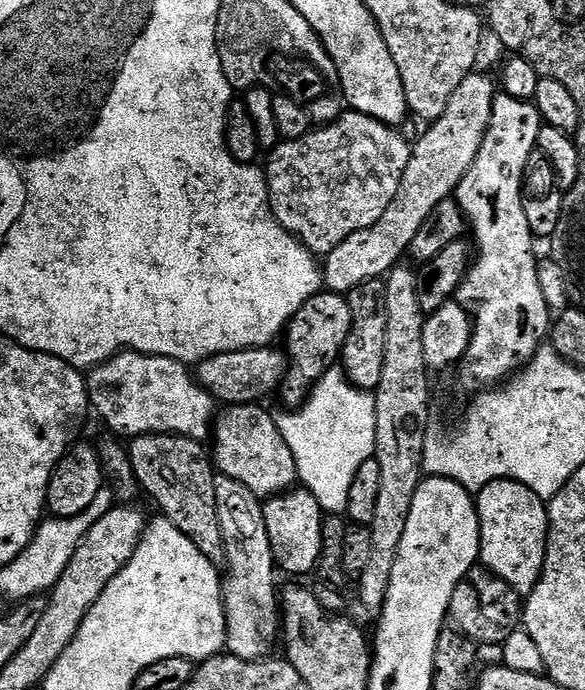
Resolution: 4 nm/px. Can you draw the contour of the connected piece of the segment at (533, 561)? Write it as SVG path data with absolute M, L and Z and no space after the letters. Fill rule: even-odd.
M516 480L490 482L475 493L474 499L480 523L479 563L514 589L517 597L528 597L544 568L548 549L547 503Z

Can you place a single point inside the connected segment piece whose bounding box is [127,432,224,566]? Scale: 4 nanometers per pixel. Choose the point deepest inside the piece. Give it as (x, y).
(177, 473)

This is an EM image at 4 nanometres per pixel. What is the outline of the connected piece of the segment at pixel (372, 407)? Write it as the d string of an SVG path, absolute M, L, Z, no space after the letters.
M329 370L312 385L307 400L299 405L295 410L284 410L288 412L279 413L276 416L276 425L282 434L282 438L286 438L286 446L290 446L290 454L294 454L294 462L296 463L296 475L299 483L308 489L310 494L314 494L314 498L318 498L318 506L326 514L344 514L346 513L346 497L350 495L350 485L354 483L354 474L358 474L358 466L362 466L362 462L373 459L376 451L376 397L371 391L355 388L353 384L348 382L343 371Z

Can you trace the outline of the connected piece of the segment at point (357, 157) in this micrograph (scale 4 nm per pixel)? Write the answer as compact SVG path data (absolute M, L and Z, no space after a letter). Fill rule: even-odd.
M345 110L341 112L333 124L325 124L315 130L309 130L305 136L297 140L280 140L276 147L267 153L267 156L268 204L272 207L274 218L293 238L300 241L309 252L317 257L324 258L342 242L346 242L346 238L350 238L350 234L358 234L358 230L366 230L370 226L374 226L374 222L378 222L378 218L382 218L382 214L386 214L386 206L390 206L390 202L394 202L394 194L398 194L402 174L406 174L406 166L412 157L412 144L393 125L384 124L381 120L375 120L361 112Z

